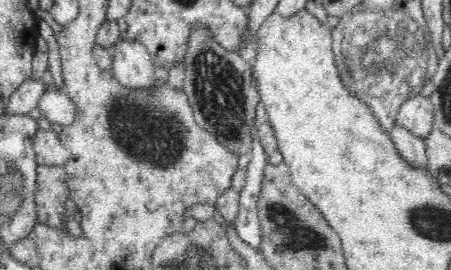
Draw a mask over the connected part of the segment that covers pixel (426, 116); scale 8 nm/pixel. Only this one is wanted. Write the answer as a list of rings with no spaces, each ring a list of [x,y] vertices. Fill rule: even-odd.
[[[415,94],[398,108],[396,123],[423,140],[434,129],[433,121],[434,112],[430,97]]]

